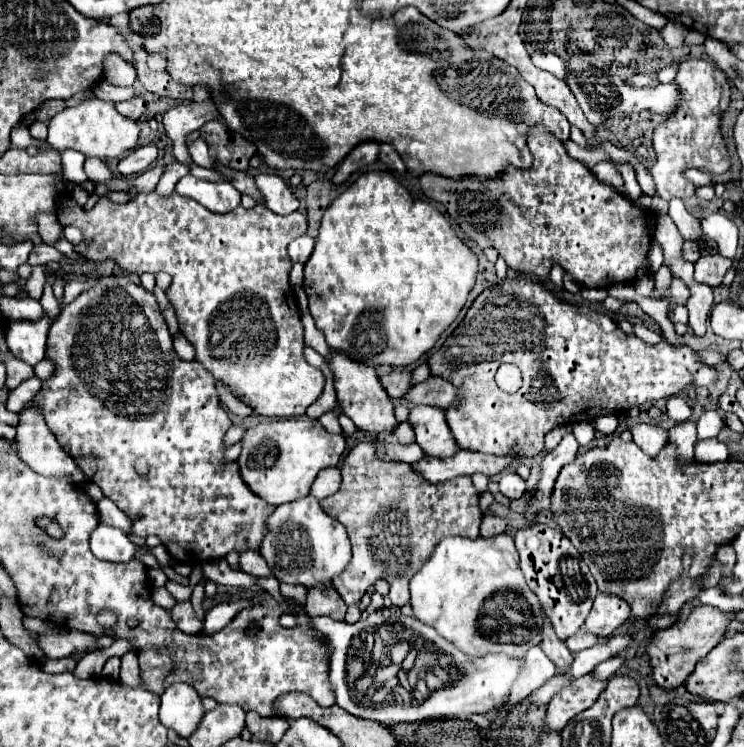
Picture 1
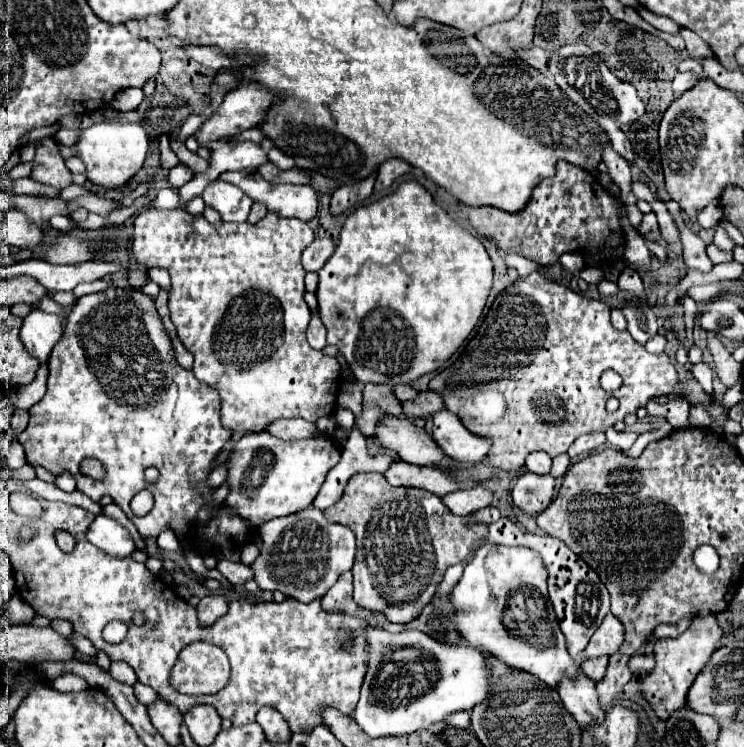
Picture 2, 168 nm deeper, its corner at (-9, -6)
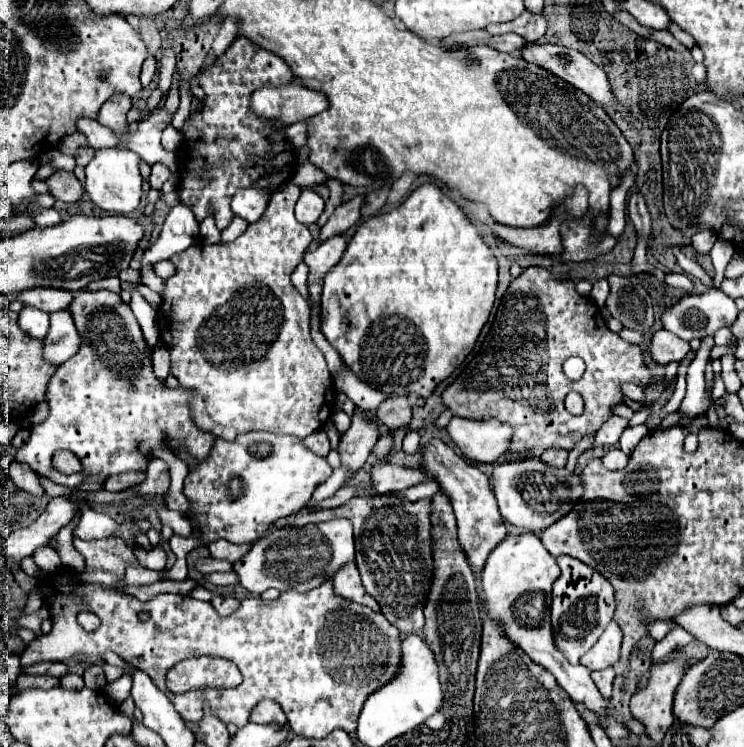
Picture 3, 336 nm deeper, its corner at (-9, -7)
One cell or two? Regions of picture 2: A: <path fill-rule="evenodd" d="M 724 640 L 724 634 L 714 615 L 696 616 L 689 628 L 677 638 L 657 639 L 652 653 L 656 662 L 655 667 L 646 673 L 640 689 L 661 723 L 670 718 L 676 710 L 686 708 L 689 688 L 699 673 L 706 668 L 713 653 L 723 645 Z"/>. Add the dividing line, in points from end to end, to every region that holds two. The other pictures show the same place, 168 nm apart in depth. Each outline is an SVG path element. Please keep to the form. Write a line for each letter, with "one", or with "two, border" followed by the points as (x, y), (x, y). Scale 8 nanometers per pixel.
A: one

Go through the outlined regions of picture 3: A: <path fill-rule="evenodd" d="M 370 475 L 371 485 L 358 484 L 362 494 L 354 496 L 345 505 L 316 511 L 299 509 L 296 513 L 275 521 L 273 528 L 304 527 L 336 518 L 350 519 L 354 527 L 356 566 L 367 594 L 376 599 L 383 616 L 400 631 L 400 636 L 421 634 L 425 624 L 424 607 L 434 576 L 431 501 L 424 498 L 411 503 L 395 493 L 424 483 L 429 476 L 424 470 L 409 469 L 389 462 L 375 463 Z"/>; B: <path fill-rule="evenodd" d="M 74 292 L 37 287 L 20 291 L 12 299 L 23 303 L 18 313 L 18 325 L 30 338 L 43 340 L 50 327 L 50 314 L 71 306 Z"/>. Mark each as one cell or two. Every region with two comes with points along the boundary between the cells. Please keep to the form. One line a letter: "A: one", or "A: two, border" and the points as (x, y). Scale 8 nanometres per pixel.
A: two, border (371, 485), (377, 493), (394, 494)
B: two, border (23, 306), (34, 306), (45, 310), (49, 314)

